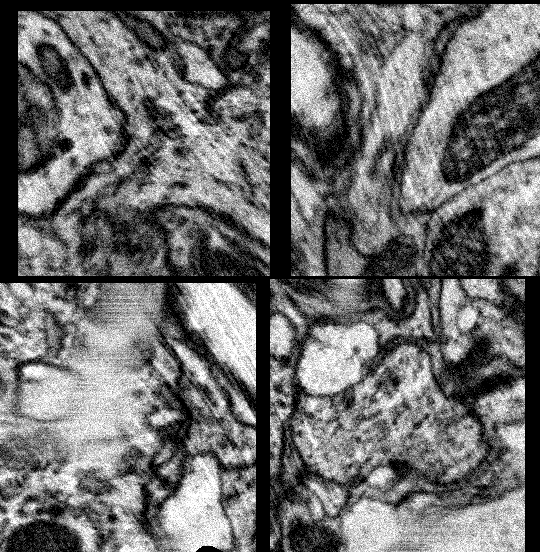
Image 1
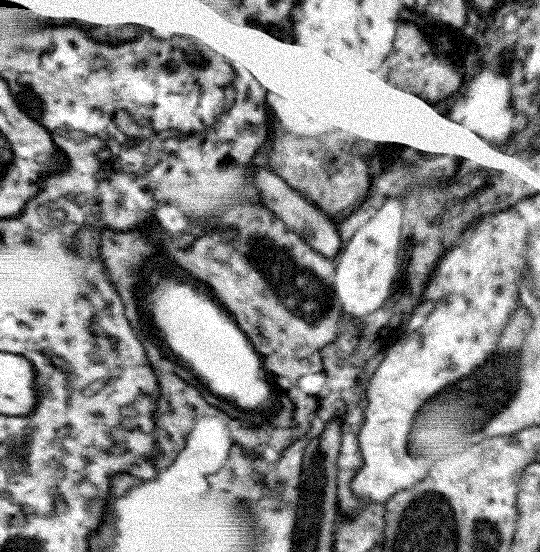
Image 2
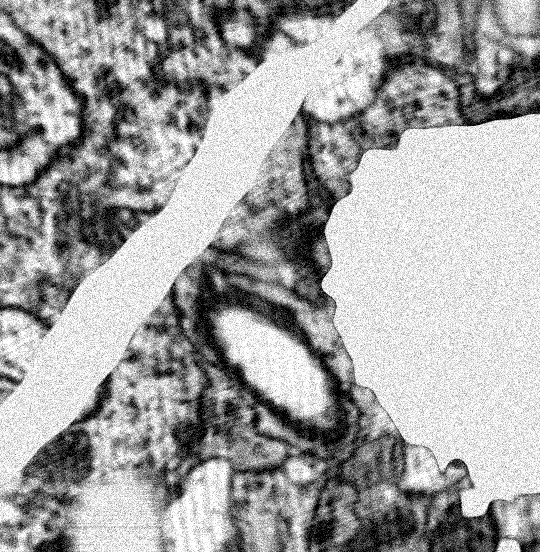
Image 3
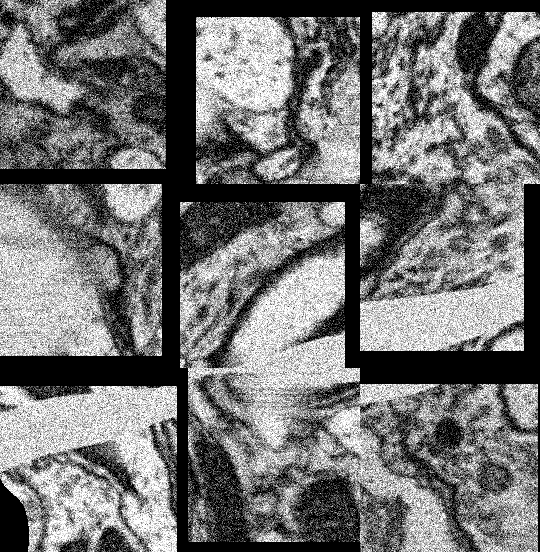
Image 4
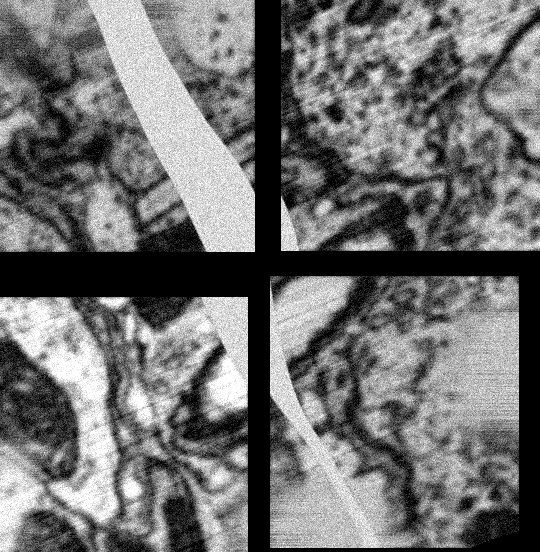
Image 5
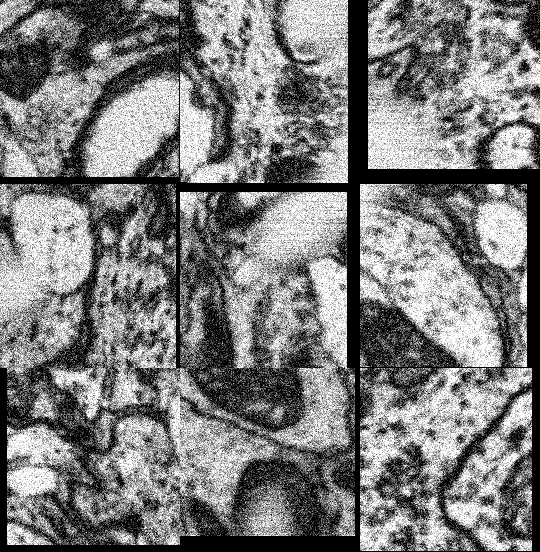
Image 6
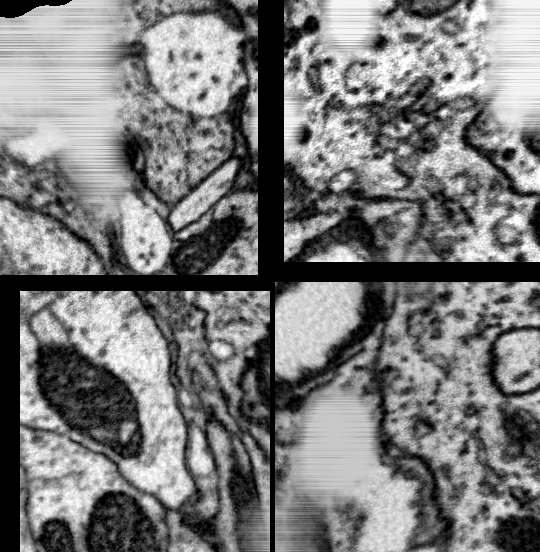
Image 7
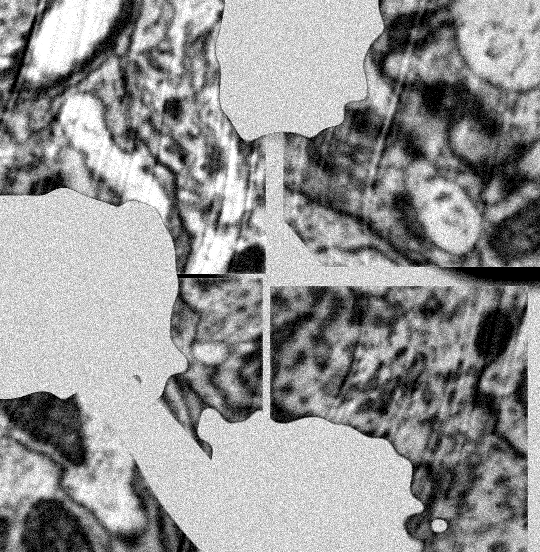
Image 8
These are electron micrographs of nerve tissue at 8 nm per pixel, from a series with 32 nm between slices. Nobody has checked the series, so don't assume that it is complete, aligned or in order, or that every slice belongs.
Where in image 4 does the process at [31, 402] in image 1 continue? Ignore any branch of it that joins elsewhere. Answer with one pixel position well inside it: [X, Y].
[532, 397]

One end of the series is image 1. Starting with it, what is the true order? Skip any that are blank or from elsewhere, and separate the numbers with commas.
1, 3, 6, 5, 7, 2, 8, 4

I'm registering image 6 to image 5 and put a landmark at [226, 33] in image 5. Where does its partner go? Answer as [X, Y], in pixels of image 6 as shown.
[62, 247]

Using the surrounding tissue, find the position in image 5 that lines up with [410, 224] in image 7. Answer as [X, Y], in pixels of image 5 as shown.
[441, 199]

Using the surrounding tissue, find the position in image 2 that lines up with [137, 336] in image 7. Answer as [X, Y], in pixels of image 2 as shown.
[408, 362]

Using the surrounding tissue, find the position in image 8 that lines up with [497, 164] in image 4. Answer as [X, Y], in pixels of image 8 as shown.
[471, 449]

